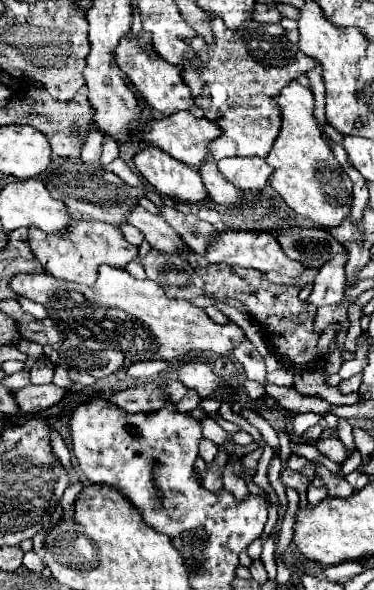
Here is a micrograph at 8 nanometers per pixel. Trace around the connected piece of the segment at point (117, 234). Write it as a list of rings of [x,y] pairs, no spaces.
[[[74,221],[68,235],[46,235],[38,229],[30,229],[30,247],[36,259],[44,265],[44,269],[64,281],[74,281],[92,287],[98,277],[100,265],[110,265],[116,269],[126,269],[130,261],[138,257],[138,247],[130,245],[122,231],[108,223],[94,223],[94,221]]]

